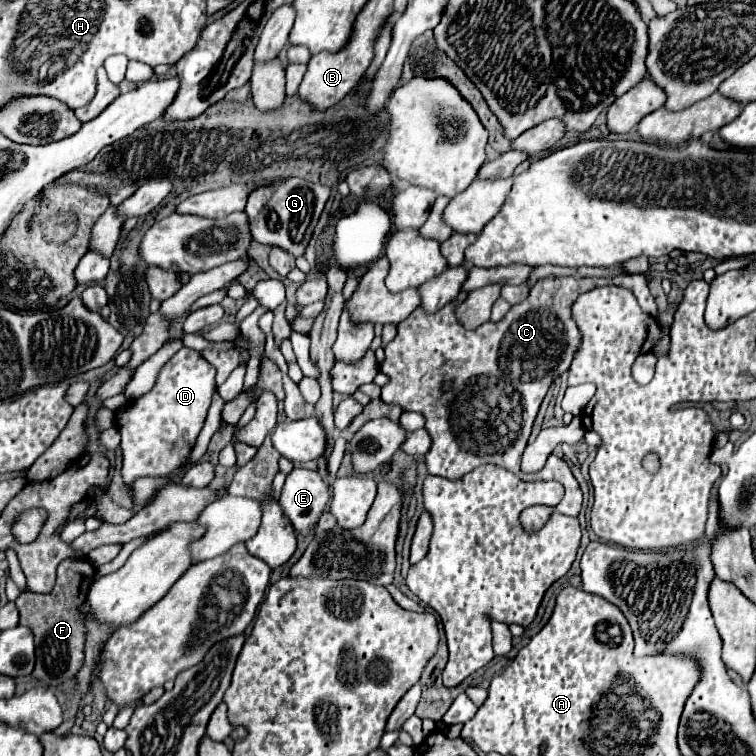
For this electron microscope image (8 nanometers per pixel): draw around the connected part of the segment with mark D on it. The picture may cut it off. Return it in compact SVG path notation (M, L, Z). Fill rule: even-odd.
M183 347L179 353L175 353L165 367L161 369L155 389L147 395L143 395L141 399L133 401L131 405L125 407L125 411L121 411L115 419L117 429L121 431L121 449L123 449L123 481L125 487L131 489L131 499L133 495L133 483L139 477L165 477L165 479L173 479L181 469L185 469L189 465L189 455L191 449L195 445L195 439L205 423L209 405L213 401L213 393L215 393L215 369L213 365L209 365L197 351Z

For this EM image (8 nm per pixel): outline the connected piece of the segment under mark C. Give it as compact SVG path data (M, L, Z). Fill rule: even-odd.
M617 275L611 279L545 277L531 287L525 301L513 305L497 323L487 321L475 331L463 329L455 316L456 306L467 297L467 292L461 290L456 299L437 313L415 309L399 323L397 337L385 345L381 371L389 381L381 387L381 399L399 405L403 411L419 411L425 415L425 429L433 439L433 445L425 455L431 475L455 481L475 467L491 463L513 471L525 481L555 479L563 485L564 497L557 507L535 505L521 513L521 523L529 531L539 529L553 511L571 517L577 517L581 511L583 495L579 483L563 459L553 457L553 469L521 473L521 455L549 385L569 369L573 353L577 351L577 345L581 345L581 331L573 321L571 305L581 293L603 285L627 287L637 297L639 307L647 315L657 317L657 305L649 293L645 275ZM439 377L455 377L455 387L441 393ZM513 389L521 395L523 421L513 421Z

